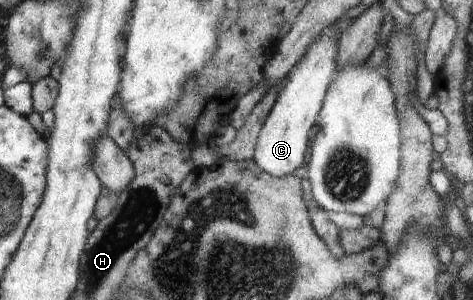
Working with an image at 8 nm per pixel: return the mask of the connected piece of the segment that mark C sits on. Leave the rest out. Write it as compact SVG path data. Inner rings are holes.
M339 20L326 27L320 35L316 35L302 59L294 65L287 76L286 83L278 93L258 134L253 158L262 171L273 176L290 175L306 163L310 145L308 133L317 123L326 92L338 69L336 57L343 28Z

